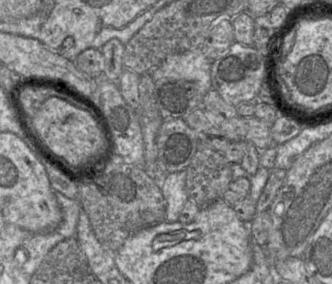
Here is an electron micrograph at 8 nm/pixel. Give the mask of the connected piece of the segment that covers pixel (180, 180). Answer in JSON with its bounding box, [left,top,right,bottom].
[161,172,189,222]

